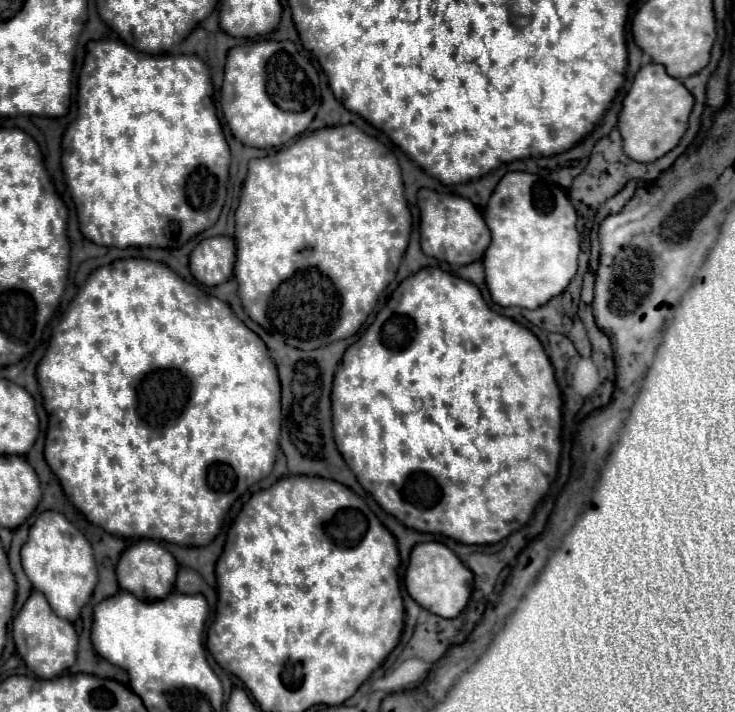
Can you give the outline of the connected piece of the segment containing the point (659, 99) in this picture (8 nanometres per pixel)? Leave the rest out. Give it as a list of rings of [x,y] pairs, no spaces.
[[[642,66],[634,76],[630,92],[622,100],[622,110],[618,114],[618,132],[624,140],[624,154],[636,162],[654,162],[670,152],[686,132],[692,104],[692,94],[676,78],[670,78],[664,66]]]

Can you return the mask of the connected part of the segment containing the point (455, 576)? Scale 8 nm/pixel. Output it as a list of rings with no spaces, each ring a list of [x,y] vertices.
[[[440,542],[416,544],[410,552],[410,562],[404,574],[408,594],[426,610],[442,618],[456,618],[468,604],[472,590],[472,572],[460,562],[460,558]]]

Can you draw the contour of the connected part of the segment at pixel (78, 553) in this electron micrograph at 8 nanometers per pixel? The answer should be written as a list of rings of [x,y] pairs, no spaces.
[[[46,510],[30,526],[28,540],[20,550],[20,558],[28,580],[48,598],[52,610],[60,618],[74,622],[80,616],[80,610],[88,602],[98,580],[92,546],[84,534],[64,514]]]

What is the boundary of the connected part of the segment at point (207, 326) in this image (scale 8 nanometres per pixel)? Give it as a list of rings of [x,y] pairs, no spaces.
[[[146,258],[114,260],[108,266],[94,270],[76,298],[68,306],[53,329],[44,358],[36,368],[38,386],[48,412],[46,432],[46,462],[62,484],[68,500],[96,526],[120,538],[152,538],[184,546],[206,546],[218,534],[228,508],[238,500],[248,486],[266,478],[272,472],[278,436],[280,436],[280,380],[276,364],[268,356],[264,342],[236,318],[232,308],[208,296],[198,286],[182,280],[162,262]]]

